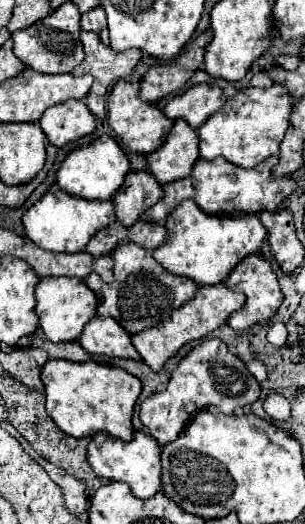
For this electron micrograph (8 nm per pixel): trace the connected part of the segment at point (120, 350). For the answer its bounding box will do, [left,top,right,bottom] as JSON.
[79,316,139,360]

